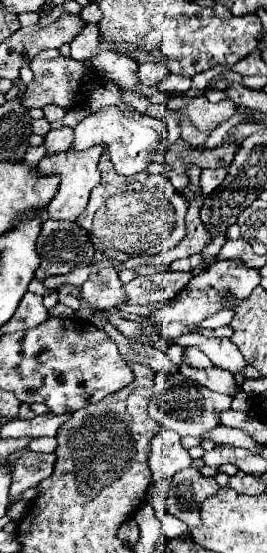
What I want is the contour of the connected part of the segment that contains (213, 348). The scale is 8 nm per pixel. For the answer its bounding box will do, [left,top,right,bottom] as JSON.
[178,333,248,373]

